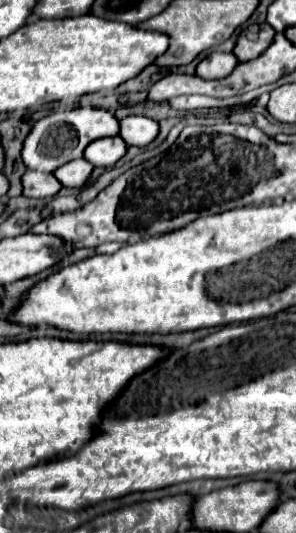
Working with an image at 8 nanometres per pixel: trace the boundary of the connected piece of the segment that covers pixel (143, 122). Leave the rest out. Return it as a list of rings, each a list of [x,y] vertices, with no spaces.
[[[130,115],[120,121],[120,137],[126,141],[126,145],[146,147],[158,137],[158,131],[158,123],[142,115]]]

